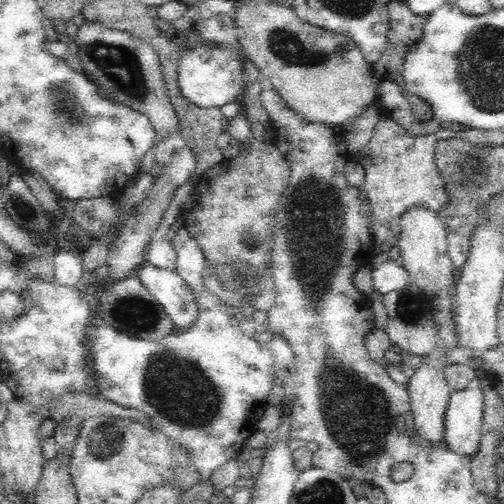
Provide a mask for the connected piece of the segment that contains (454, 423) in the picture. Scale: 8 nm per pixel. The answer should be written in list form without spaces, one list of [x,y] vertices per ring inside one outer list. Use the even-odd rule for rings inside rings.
[[[478,379],[449,398],[443,441],[452,452],[471,457],[478,452],[483,432],[484,393]]]

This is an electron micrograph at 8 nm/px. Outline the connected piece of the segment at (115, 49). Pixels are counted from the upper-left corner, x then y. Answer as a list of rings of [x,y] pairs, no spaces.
[[[84,21],[72,38],[71,46],[82,63],[83,73],[98,87],[103,97],[145,114],[156,134],[163,132],[166,136],[177,128],[179,120],[167,95],[162,65],[148,41],[131,32],[111,29],[101,22]]]

